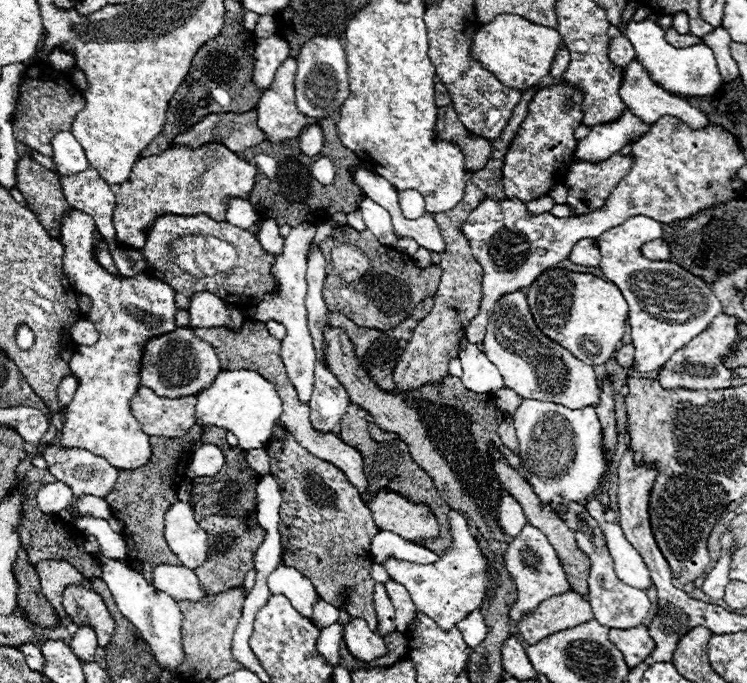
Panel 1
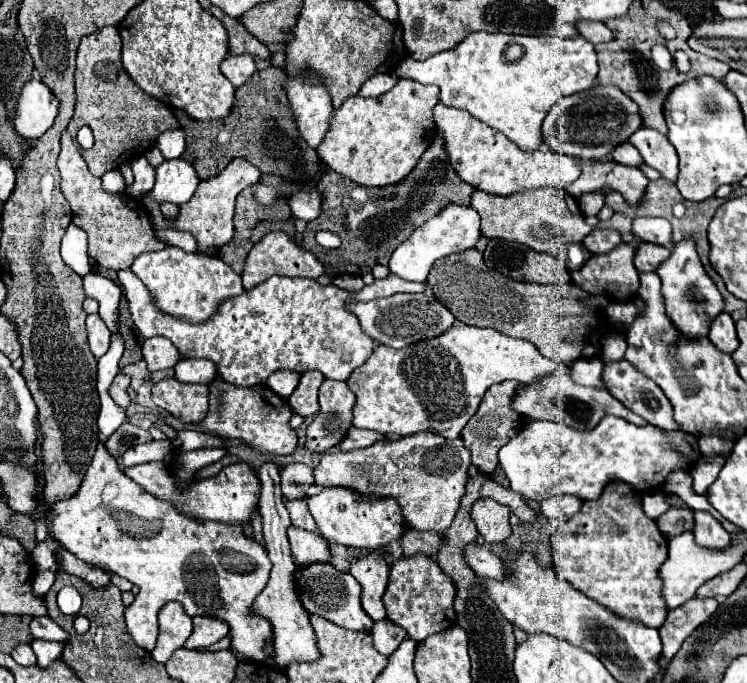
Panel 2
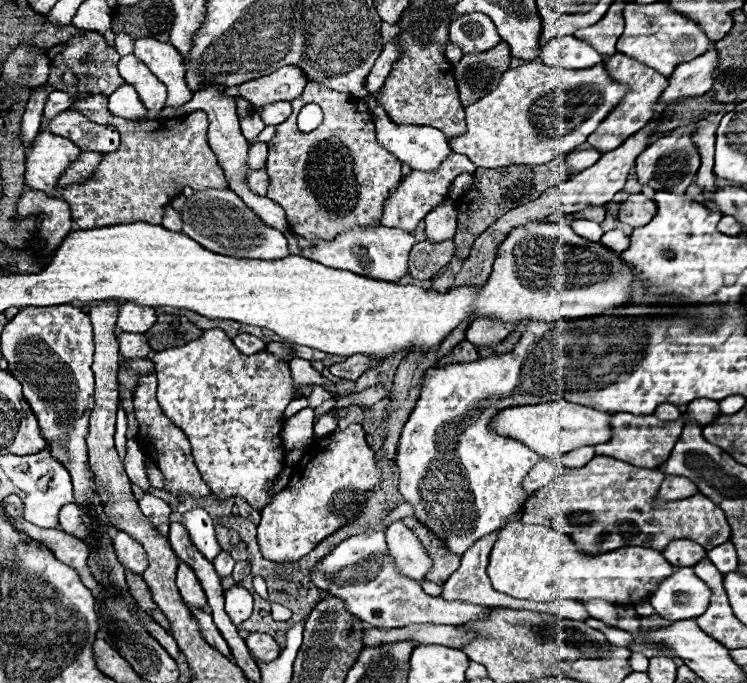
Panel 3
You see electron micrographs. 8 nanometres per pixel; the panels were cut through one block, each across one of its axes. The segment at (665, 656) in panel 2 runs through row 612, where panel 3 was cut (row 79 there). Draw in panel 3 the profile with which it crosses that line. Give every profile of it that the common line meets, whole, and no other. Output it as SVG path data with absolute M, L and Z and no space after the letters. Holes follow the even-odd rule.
M716 50L702 54L690 62L682 62L668 78L668 86L664 94L660 94L660 102L676 102L682 98L698 98L704 96L712 88L712 70L718 60Z

